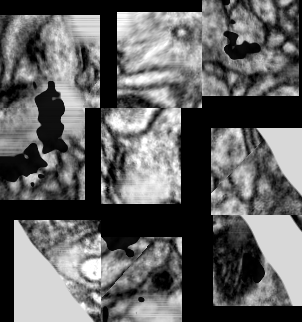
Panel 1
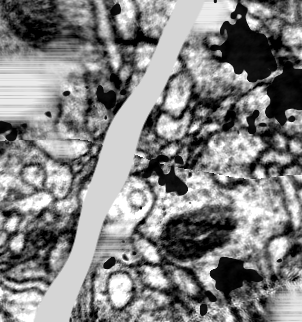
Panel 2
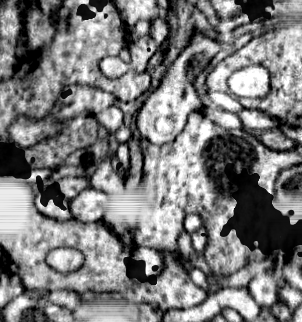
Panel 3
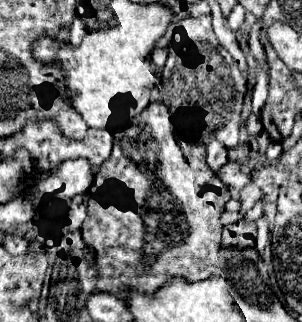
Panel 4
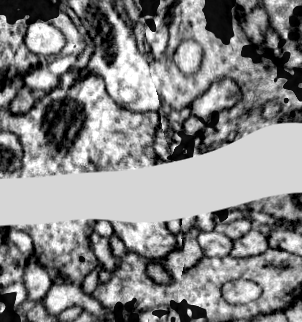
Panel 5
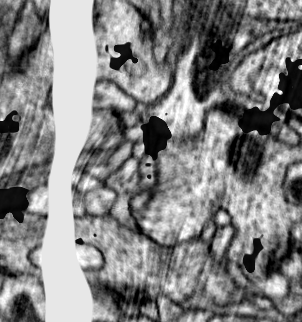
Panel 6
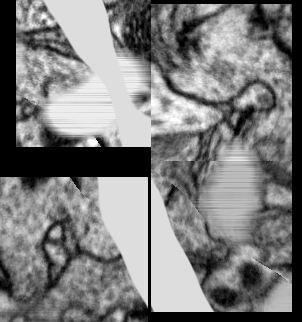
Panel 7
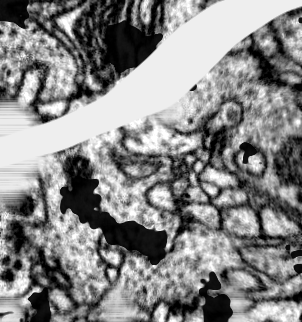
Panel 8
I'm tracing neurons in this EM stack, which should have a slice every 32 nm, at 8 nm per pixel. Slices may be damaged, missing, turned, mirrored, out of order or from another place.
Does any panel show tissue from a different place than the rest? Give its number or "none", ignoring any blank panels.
4

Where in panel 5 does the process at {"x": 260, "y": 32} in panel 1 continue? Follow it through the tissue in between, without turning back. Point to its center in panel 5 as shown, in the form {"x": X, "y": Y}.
{"x": 157, "y": 272}

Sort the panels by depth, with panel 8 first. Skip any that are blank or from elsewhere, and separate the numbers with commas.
8, 7, 6, 5, 3, 2, 1

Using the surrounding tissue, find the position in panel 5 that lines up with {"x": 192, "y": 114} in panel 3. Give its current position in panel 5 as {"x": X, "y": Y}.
{"x": 99, "y": 79}

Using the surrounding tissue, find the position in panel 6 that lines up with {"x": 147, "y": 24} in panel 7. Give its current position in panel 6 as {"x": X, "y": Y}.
{"x": 205, "y": 31}

